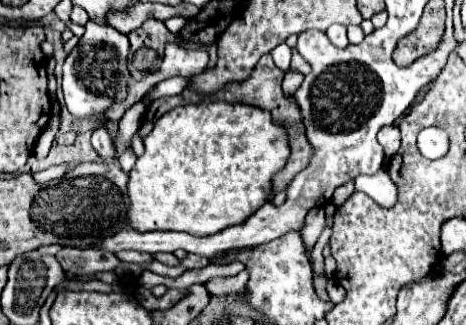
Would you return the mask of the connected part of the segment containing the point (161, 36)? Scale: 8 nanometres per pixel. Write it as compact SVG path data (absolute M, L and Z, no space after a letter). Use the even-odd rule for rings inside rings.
M150 18L150 20L144 22L144 26L146 26L146 46L154 48L160 56L164 54L166 44L178 42L178 36L176 34L170 34L170 30L160 20Z

